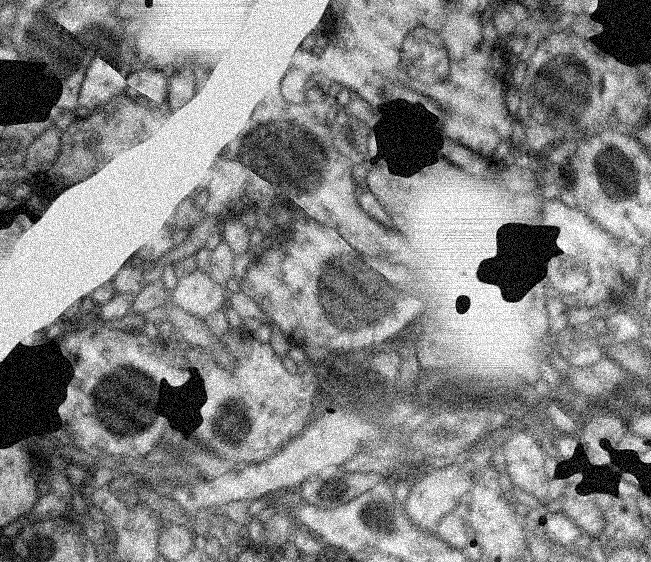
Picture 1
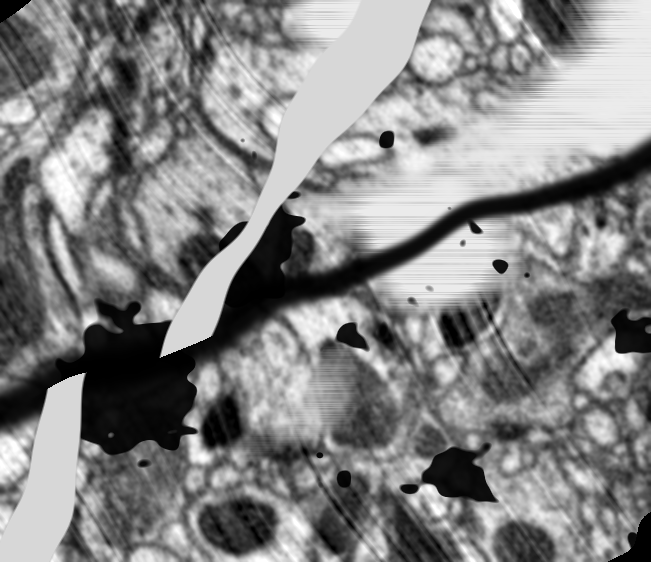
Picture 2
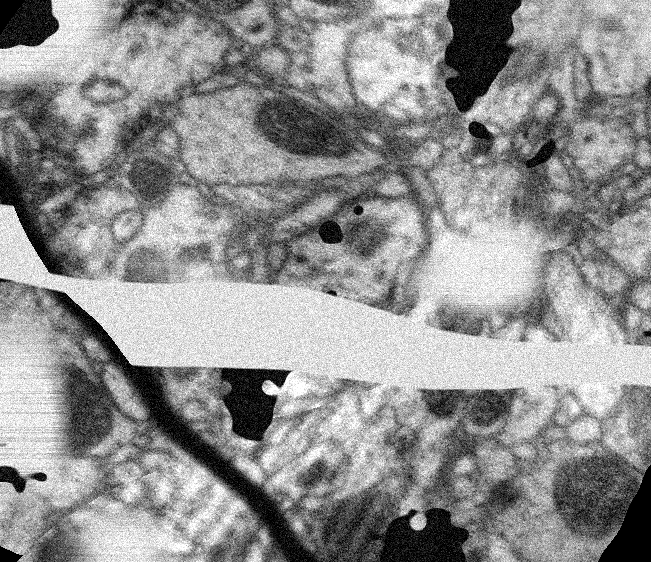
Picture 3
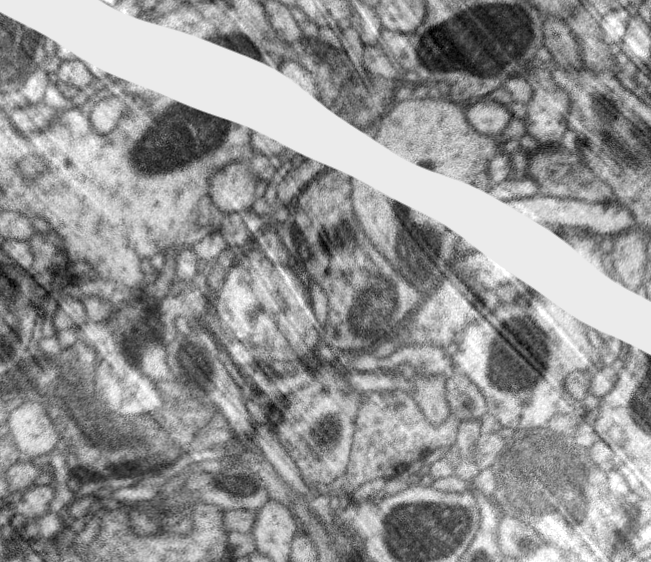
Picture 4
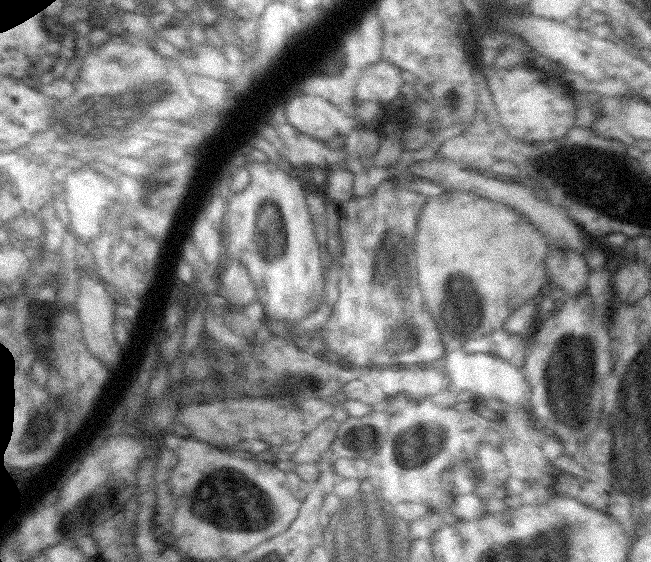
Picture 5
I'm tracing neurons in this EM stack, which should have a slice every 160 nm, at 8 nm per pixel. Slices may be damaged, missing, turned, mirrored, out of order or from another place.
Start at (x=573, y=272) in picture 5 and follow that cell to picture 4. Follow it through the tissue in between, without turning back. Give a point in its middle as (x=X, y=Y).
(x=490, y=118)

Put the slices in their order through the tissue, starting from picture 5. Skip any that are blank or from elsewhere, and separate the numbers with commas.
5, 4, 2, 3, 1

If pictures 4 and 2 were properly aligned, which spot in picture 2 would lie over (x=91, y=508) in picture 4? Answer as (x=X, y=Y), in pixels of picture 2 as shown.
(x=559, y=453)

